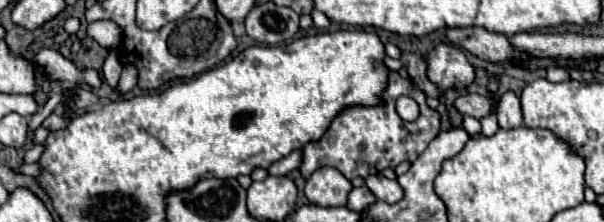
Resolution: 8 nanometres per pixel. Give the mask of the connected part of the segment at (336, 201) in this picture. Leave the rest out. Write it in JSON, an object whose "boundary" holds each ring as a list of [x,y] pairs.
{"boundary":[[[318,168],[308,180],[304,194],[312,204],[318,206],[344,206],[346,196],[352,190],[348,178],[344,178],[336,168]]]}

